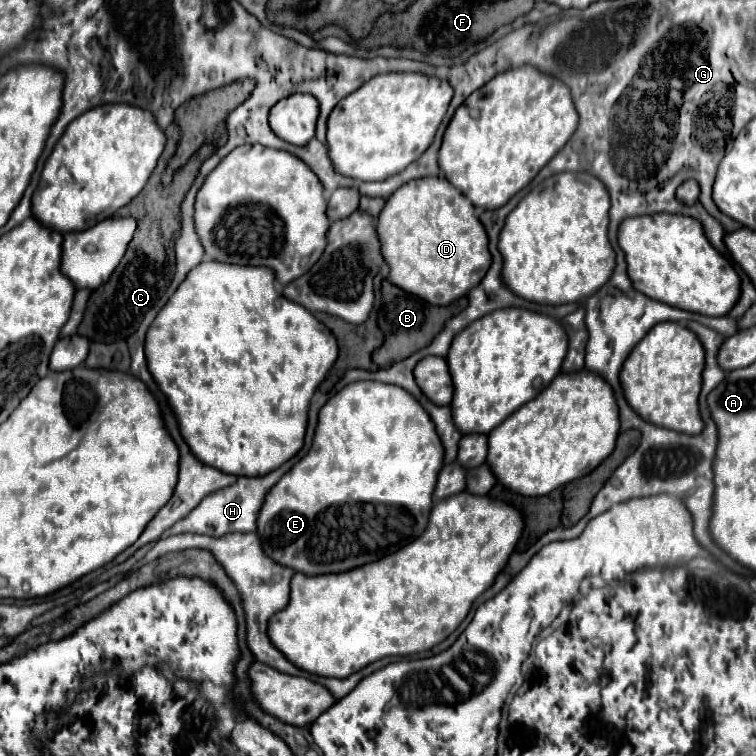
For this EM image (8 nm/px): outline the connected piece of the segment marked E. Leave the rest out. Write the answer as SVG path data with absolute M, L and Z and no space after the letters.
M353 382L347 384L341 392L337 392L333 398L327 400L327 404L319 410L319 424L315 428L313 446L265 496L263 506L257 514L257 534L261 540L263 552L277 564L287 566L295 572L307 574L307 576L319 576L319 574L335 574L335 572L347 572L359 566L365 566L369 562L375 562L387 554L393 554L395 550L401 550L403 546L417 540L417 536L423 534L429 510L433 506L433 486L437 482L437 474L443 462L443 446L439 442L439 436L435 432L435 426L427 412L421 408L421 404L399 386L389 386L381 382Z

